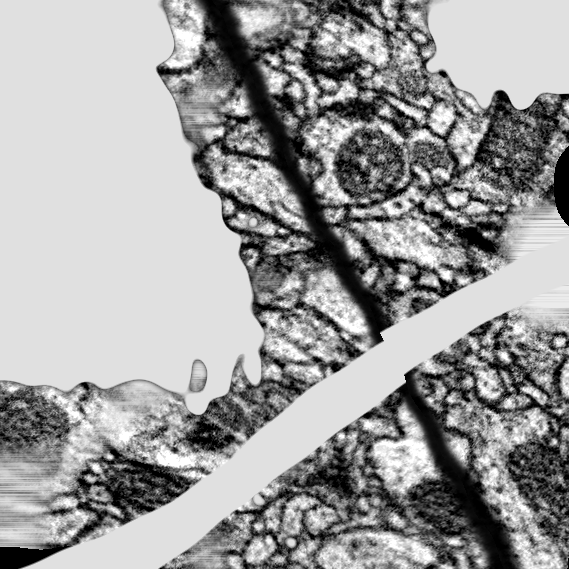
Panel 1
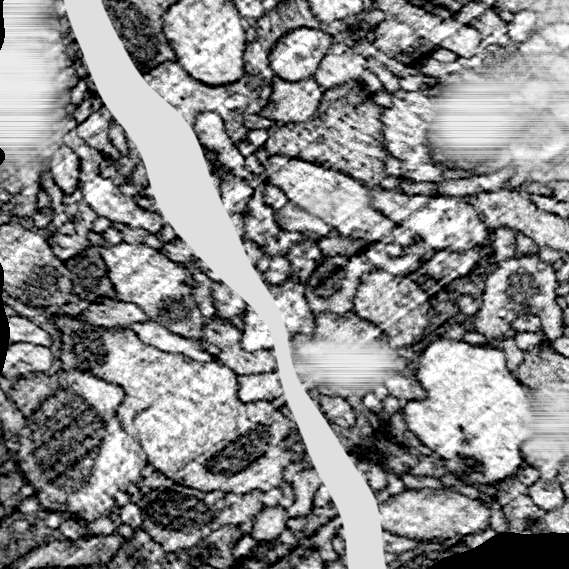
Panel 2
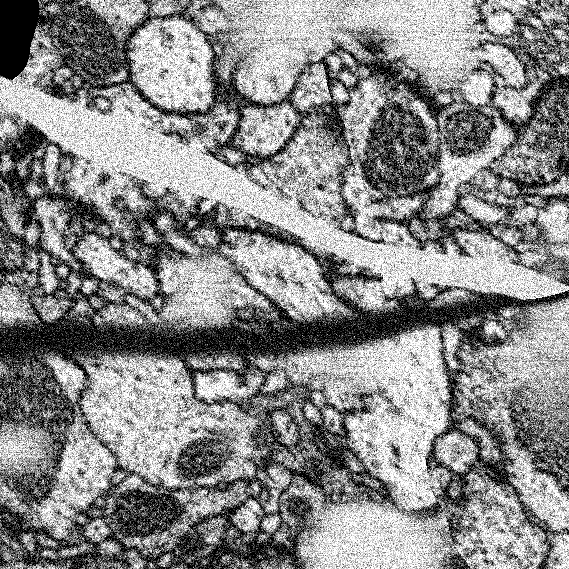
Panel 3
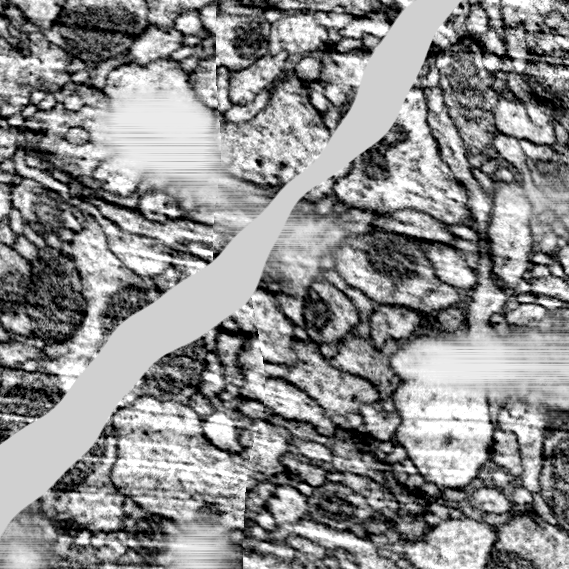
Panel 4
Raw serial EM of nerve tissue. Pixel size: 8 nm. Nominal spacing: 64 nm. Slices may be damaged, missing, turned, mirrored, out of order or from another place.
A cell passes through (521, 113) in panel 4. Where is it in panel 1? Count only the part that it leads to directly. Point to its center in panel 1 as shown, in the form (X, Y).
(442, 120)

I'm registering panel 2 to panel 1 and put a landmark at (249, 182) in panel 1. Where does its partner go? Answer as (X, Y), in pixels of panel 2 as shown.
(295, 181)

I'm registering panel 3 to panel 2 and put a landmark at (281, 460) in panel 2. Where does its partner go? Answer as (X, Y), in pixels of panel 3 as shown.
(251, 459)

